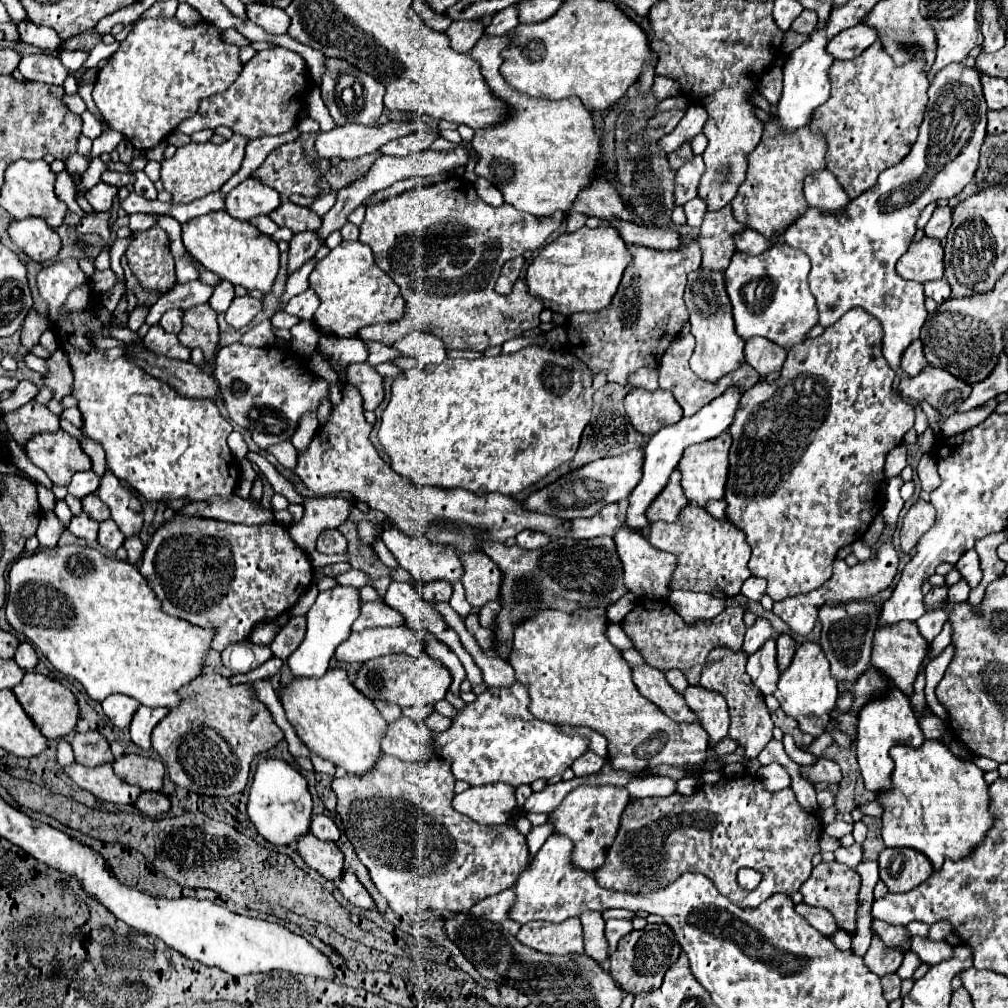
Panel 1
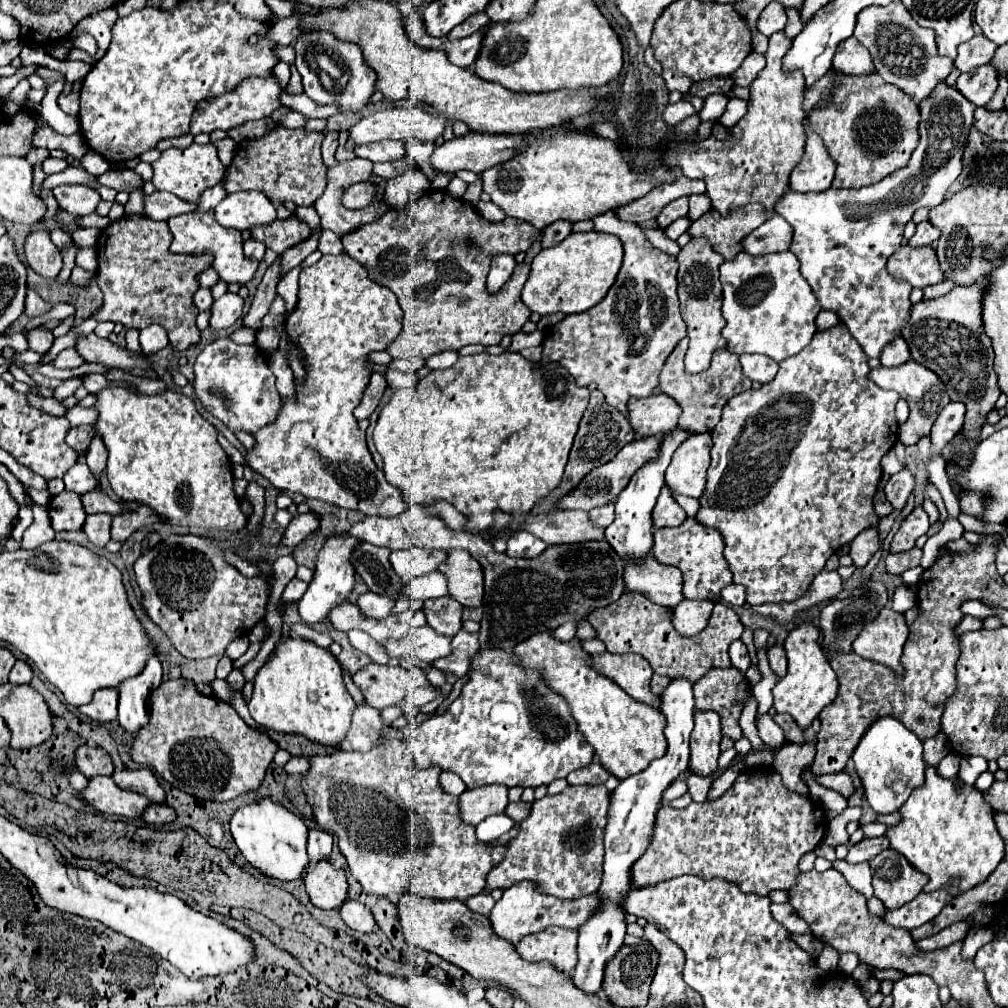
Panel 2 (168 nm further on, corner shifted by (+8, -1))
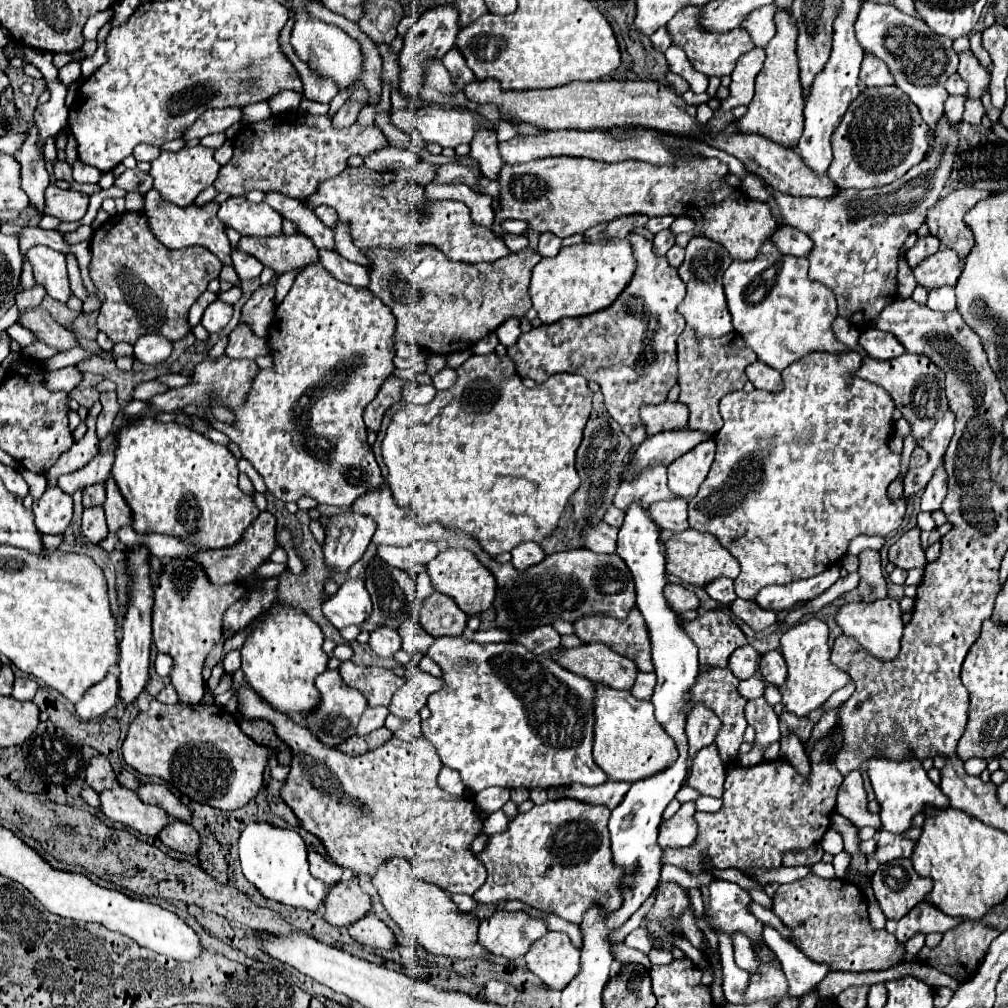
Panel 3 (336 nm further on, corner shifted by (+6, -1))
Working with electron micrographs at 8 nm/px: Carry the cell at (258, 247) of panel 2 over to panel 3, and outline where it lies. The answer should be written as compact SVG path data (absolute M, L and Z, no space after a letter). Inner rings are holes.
M233 250L231 260L233 260L233 268L241 280L257 278L263 272L263 264L259 264L259 260L255 260L253 256L247 256L245 252Z

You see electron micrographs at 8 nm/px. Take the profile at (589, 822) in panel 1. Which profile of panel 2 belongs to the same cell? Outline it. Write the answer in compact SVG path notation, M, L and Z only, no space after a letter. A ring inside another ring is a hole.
M601 784L585 788L567 786L561 794L535 800L529 818L521 822L519 834L509 842L505 858L489 872L485 892L493 888L505 890L519 880L533 880L541 892L559 898L581 898L597 892L609 804L611 792L601 788Z

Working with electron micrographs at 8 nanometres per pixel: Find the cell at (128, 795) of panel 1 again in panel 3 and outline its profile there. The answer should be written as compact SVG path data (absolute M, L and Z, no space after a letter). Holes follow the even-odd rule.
M115 786L107 792L101 792L99 798L101 812L109 820L121 822L143 836L157 838L159 832L173 822L173 818L167 812L163 812L163 808L143 804L133 790L127 790L123 786Z

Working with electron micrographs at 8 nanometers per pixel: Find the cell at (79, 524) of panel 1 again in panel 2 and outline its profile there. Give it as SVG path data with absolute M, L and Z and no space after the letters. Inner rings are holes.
M61 492L59 496L51 498L49 504L49 518L53 530L81 530L85 524L85 510L81 504L81 498L73 492Z

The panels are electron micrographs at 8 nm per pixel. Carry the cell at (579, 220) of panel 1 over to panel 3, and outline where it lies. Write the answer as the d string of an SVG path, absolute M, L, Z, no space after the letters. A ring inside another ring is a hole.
M541 234L539 238L539 254L541 256L555 256L561 250L561 238L555 234Z

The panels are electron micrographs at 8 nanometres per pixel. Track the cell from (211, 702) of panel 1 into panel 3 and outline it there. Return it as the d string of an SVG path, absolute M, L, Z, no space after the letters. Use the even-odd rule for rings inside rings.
M153 700L149 710L139 712L131 722L121 752L125 764L139 774L165 780L193 802L231 812L257 796L263 786L263 770L271 748L259 746L243 734L223 706L167 706Z

